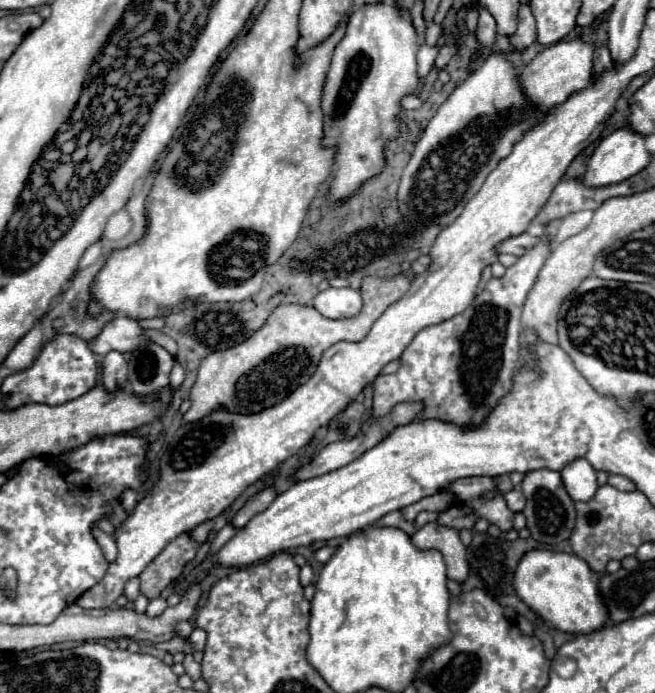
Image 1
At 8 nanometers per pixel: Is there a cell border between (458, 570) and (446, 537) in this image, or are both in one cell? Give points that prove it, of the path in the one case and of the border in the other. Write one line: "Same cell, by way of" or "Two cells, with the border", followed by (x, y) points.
Same cell, by way of (457, 553)

